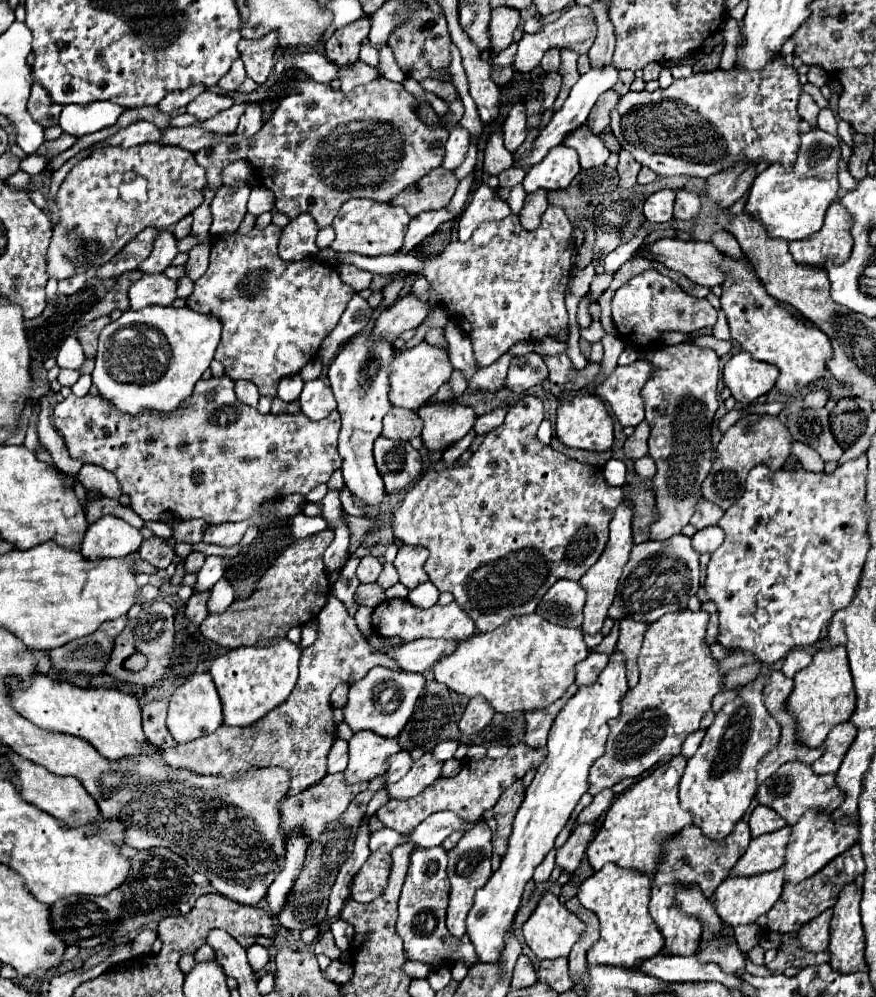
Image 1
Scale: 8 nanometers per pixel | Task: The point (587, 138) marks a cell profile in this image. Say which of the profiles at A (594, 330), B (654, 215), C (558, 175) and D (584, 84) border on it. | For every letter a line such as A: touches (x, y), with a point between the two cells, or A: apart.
A: apart
B: apart
C: touches (575, 152)
D: touches (570, 132)

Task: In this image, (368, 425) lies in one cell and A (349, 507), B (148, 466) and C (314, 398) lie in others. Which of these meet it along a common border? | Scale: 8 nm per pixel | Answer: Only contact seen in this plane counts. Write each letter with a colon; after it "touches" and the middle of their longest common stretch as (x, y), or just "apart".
A: touches (353, 496)
B: touches (337, 438)
C: touches (333, 395)

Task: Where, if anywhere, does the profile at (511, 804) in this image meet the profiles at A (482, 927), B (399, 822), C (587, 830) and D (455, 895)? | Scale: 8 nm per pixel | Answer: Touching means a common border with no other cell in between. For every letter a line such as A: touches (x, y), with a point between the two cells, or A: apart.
A: touches (513, 821)
B: touches (504, 791)
C: apart
D: touches (491, 844)

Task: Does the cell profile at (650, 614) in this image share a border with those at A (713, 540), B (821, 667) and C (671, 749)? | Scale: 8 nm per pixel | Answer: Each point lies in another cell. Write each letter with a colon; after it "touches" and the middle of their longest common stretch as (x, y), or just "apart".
A: touches (692, 547)
B: apart
C: touches (667, 613)

